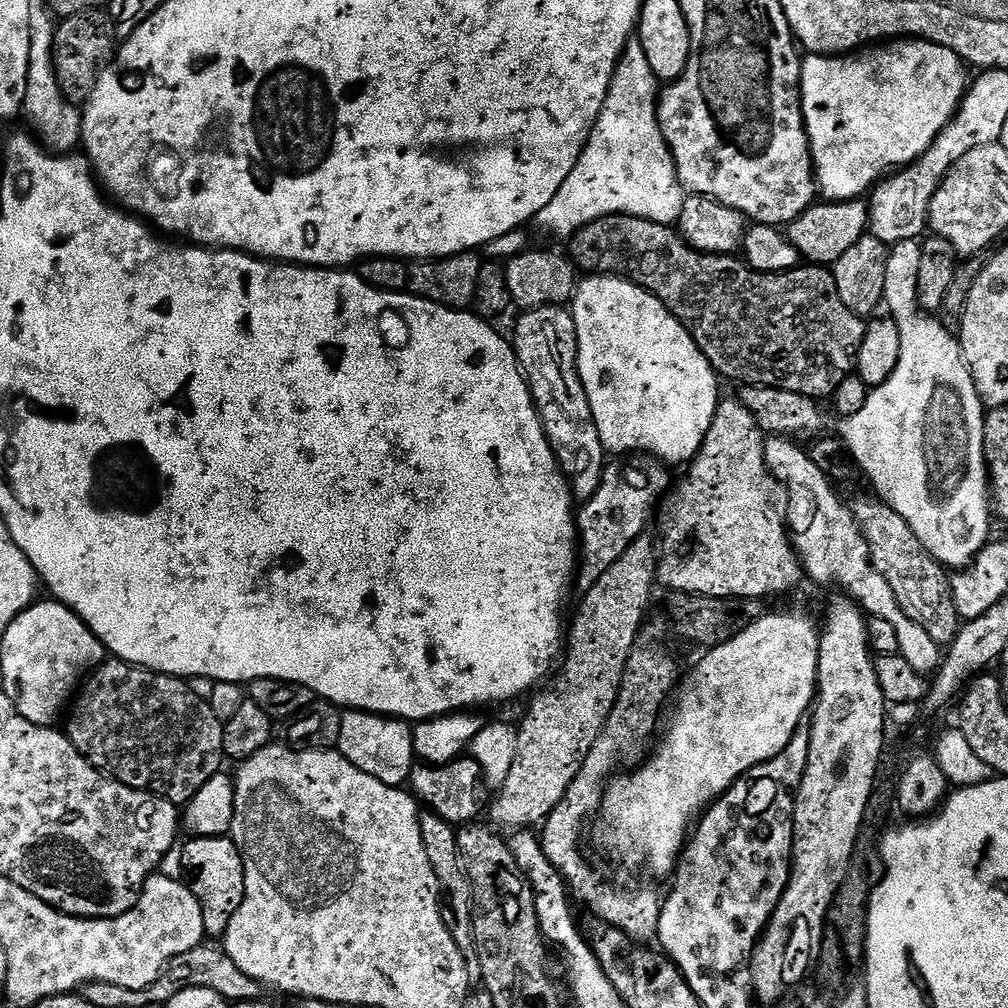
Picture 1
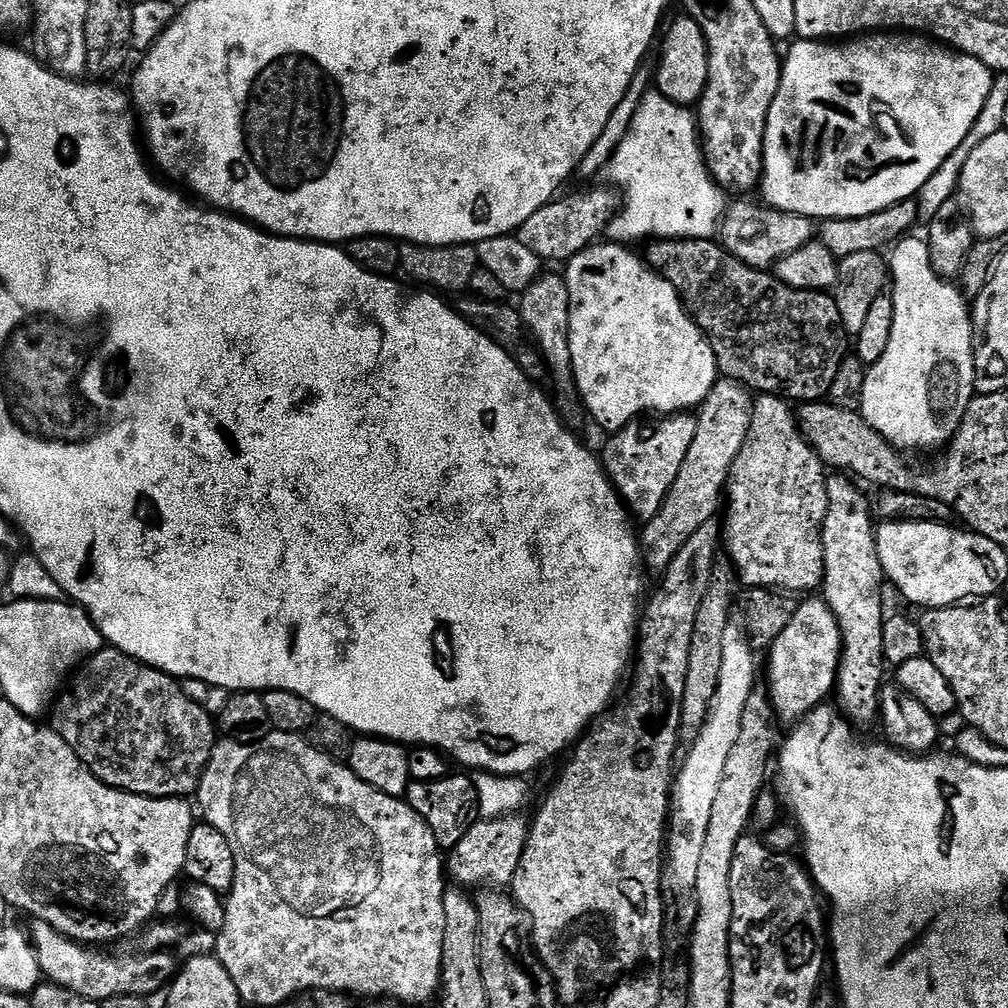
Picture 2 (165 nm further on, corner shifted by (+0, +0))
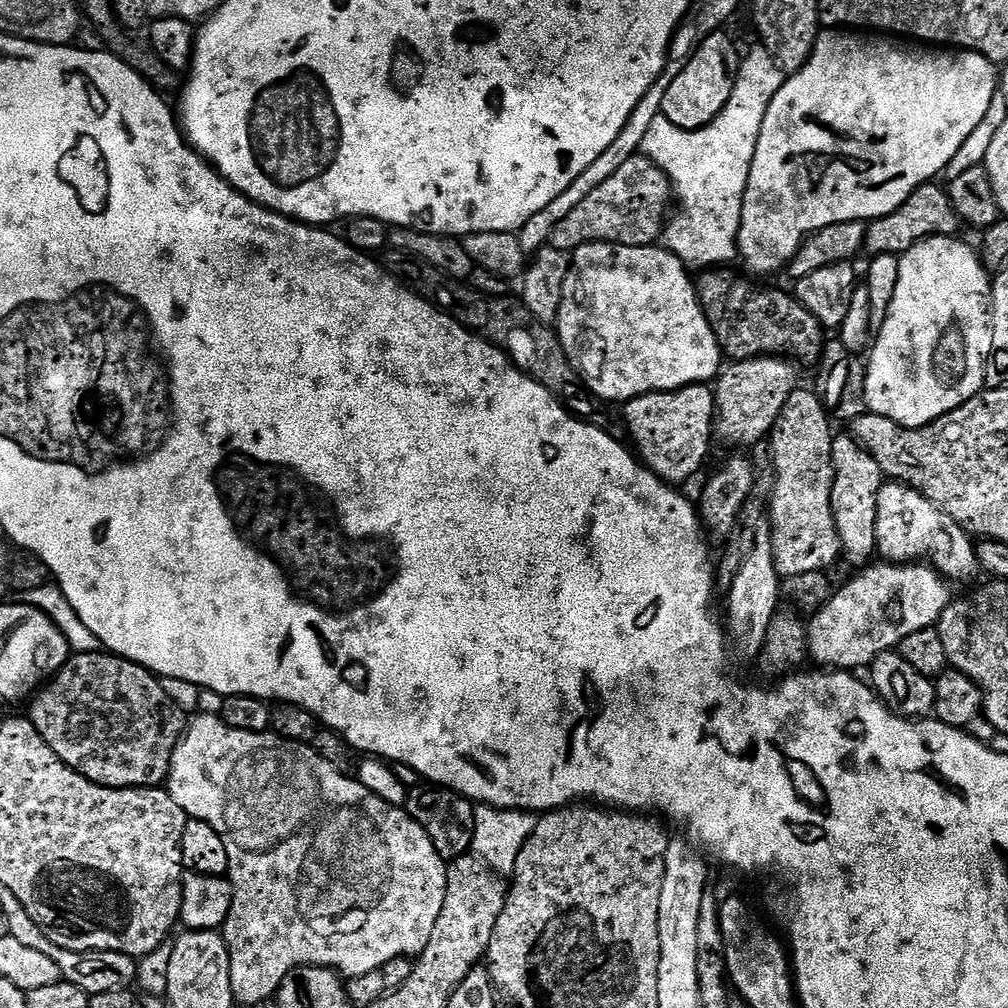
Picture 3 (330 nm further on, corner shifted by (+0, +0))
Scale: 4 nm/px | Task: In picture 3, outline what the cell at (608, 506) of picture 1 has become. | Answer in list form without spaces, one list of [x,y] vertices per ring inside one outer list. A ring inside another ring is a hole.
[[[691,384],[669,392],[651,392],[627,401],[623,405],[624,420],[628,423],[628,432],[636,443],[635,451],[639,459],[666,484],[680,486],[704,464],[708,451],[714,441],[714,417],[716,415],[716,398],[708,384]]]

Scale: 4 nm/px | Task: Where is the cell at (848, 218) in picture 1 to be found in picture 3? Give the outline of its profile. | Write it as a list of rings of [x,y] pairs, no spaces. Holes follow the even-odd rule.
[[[929,182],[920,184],[906,198],[906,202],[898,210],[894,210],[888,216],[879,216],[877,220],[867,225],[864,233],[863,251],[869,257],[882,254],[894,254],[900,256],[909,252],[918,242],[928,240],[931,236],[956,236],[959,228],[962,228],[960,215],[954,210],[954,206],[948,197],[947,187],[939,183]]]

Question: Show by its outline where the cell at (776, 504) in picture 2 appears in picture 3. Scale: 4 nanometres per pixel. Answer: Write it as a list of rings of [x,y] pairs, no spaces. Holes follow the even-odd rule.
[[[797,387],[786,398],[786,406],[778,414],[776,424],[770,433],[772,445],[772,465],[776,471],[776,481],[772,487],[770,501],[770,527],[774,560],[781,577],[787,578],[798,574],[810,574],[831,569],[831,564],[841,559],[840,539],[832,513],[832,432],[833,421],[822,406],[815,391]]]

